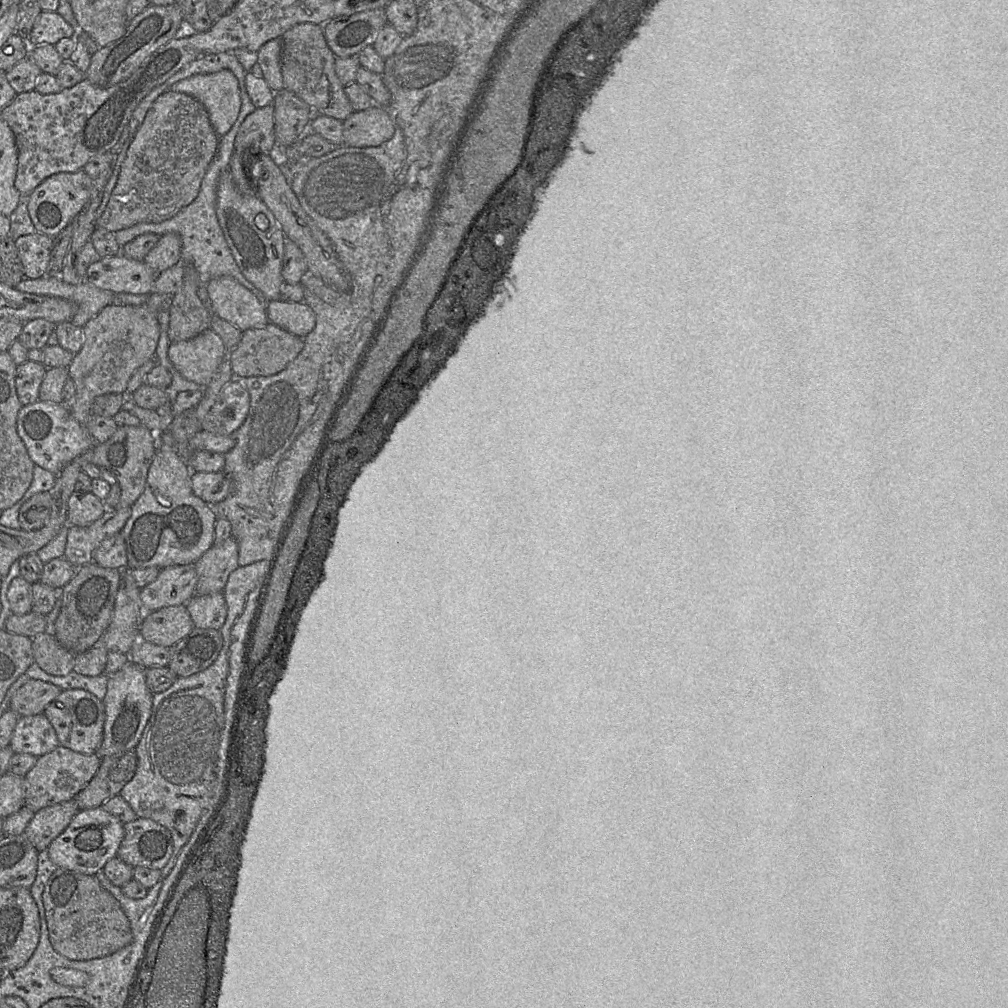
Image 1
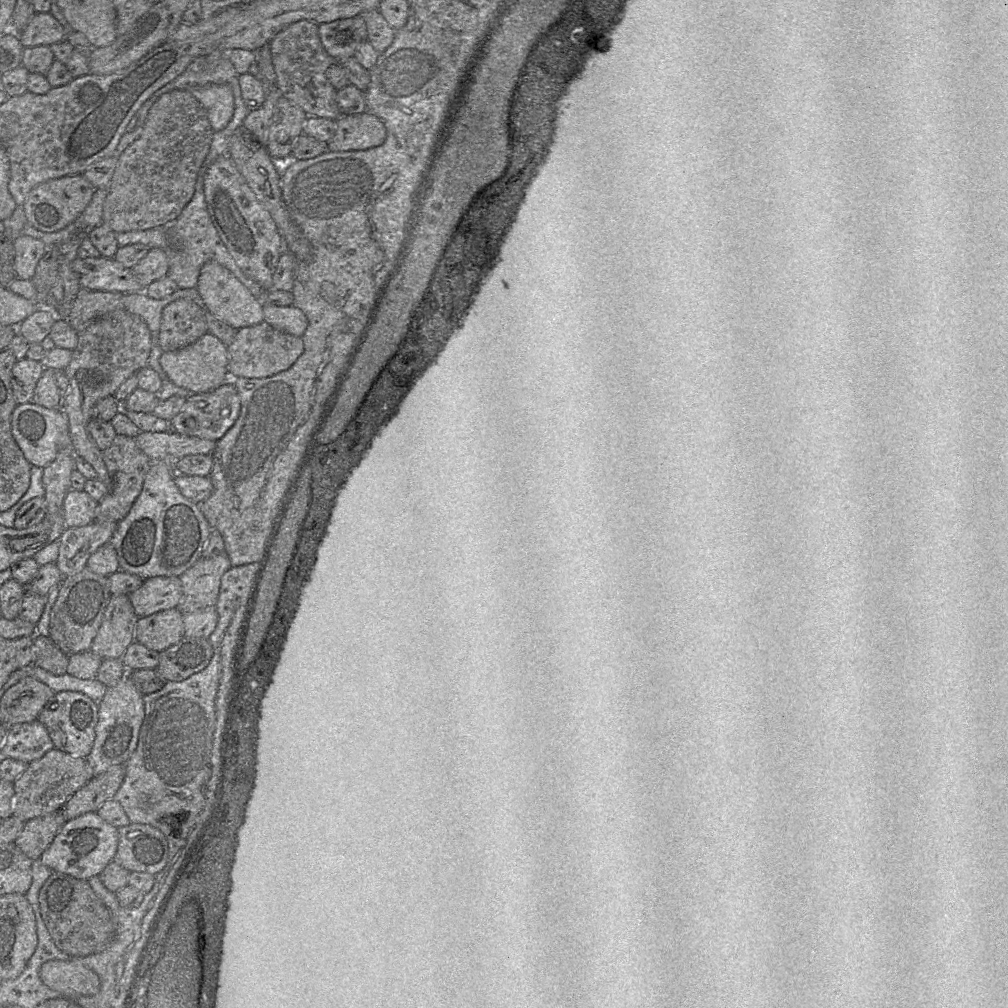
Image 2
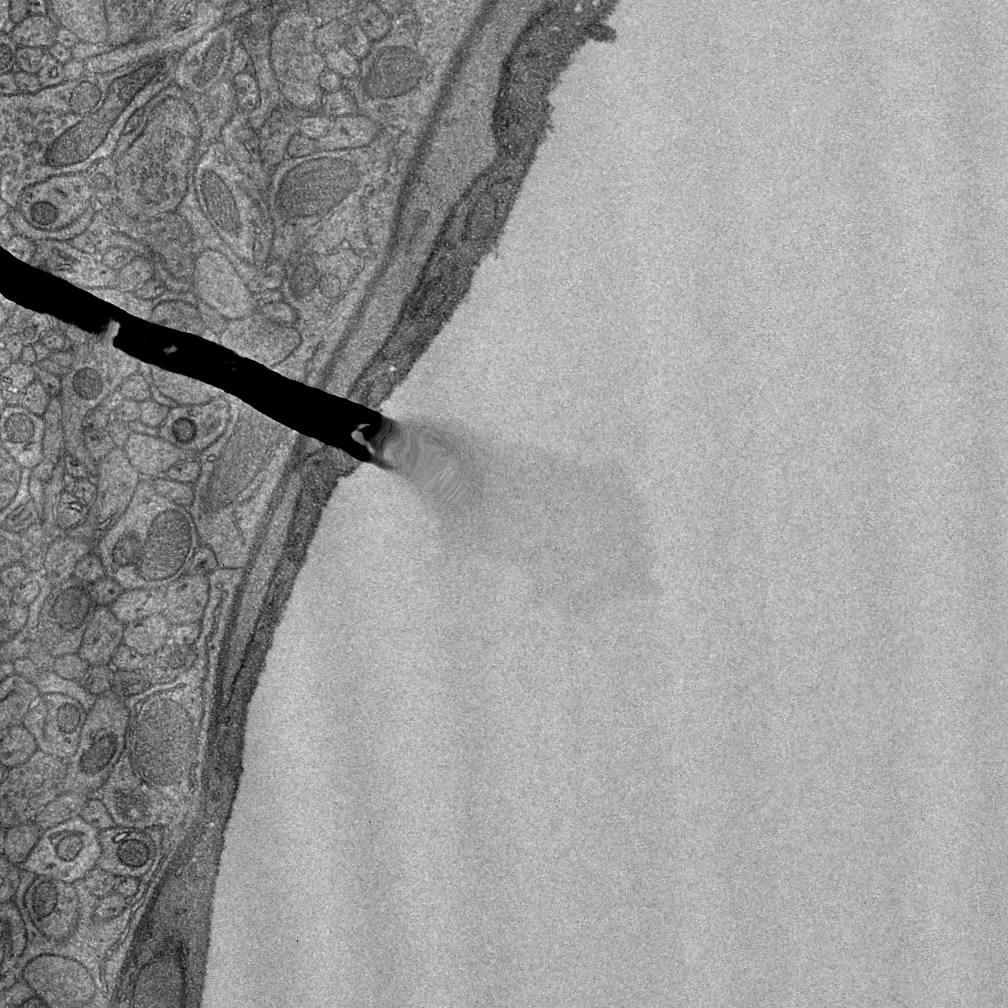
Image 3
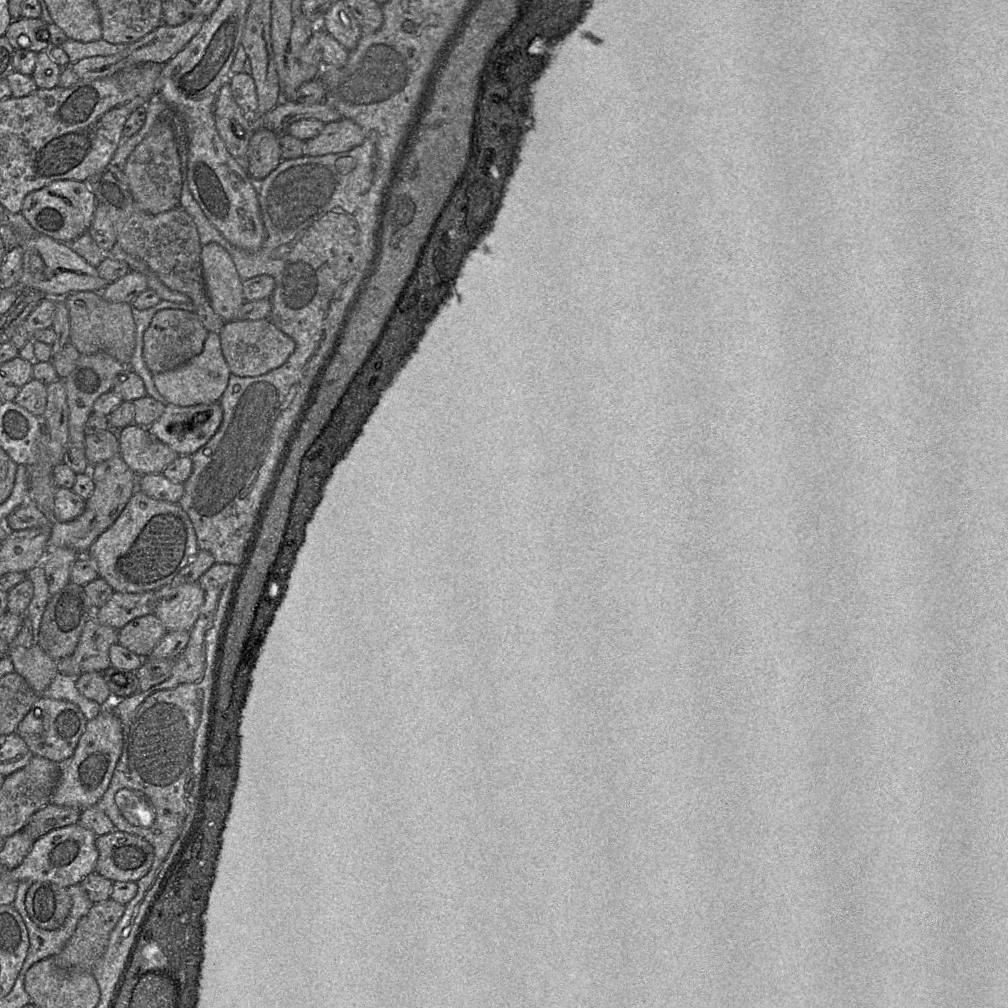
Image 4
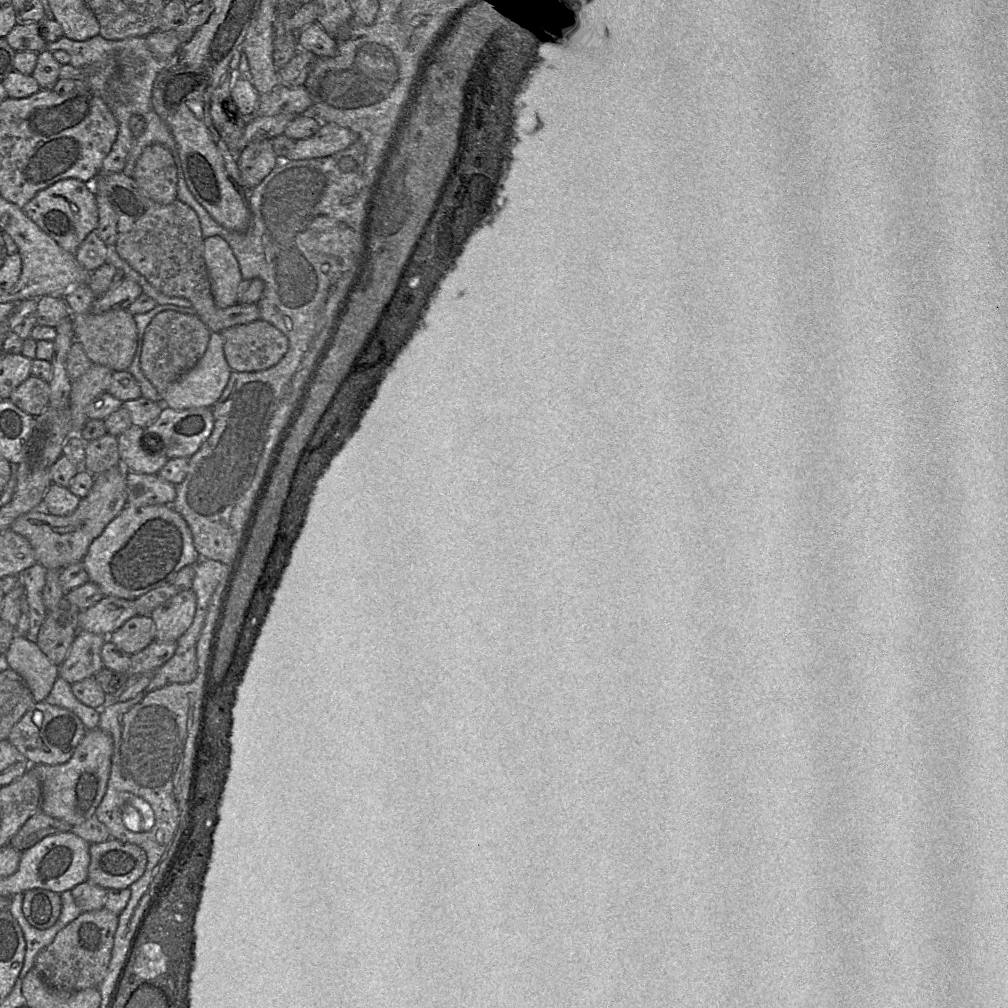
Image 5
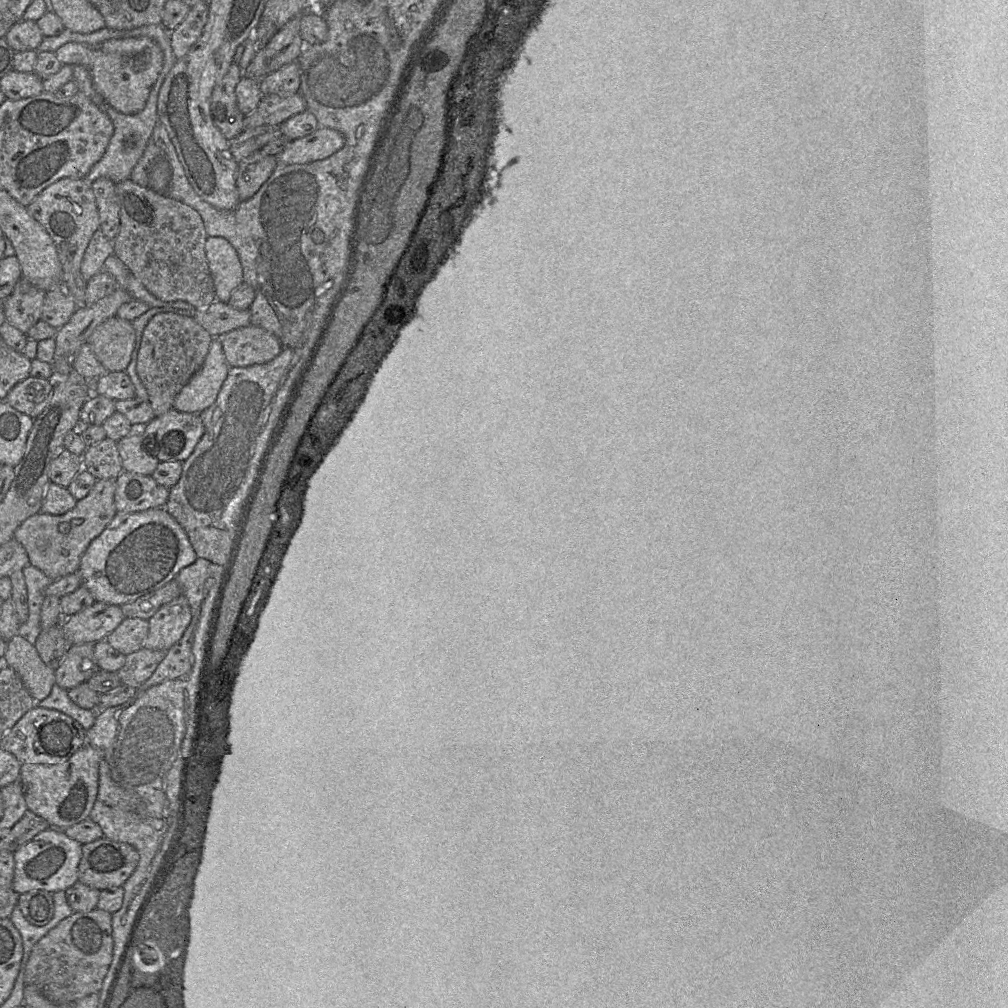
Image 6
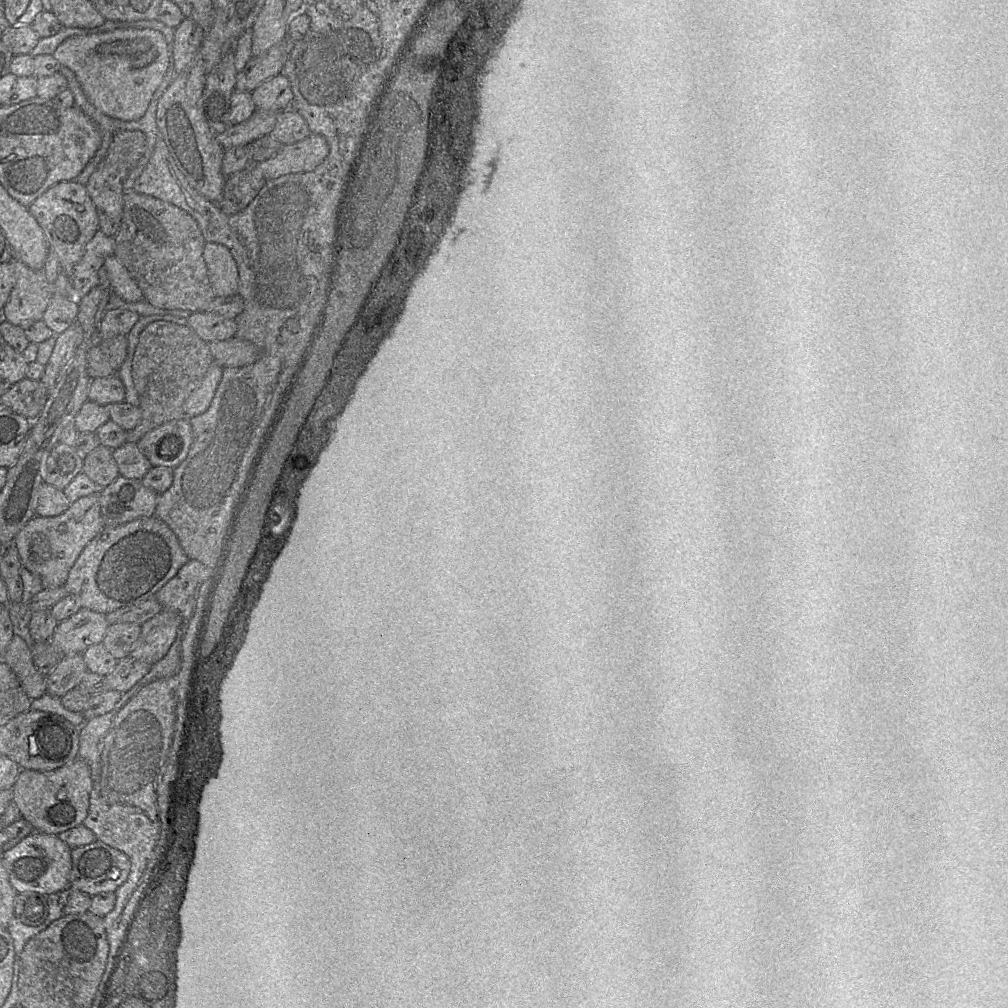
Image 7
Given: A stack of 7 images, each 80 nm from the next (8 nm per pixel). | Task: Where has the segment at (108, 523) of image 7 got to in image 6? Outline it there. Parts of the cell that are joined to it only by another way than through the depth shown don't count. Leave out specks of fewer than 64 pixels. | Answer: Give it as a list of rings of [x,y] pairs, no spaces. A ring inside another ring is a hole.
[[[122,471],[115,479],[114,503],[117,513],[133,513],[164,508],[169,488],[158,484],[151,475]]]

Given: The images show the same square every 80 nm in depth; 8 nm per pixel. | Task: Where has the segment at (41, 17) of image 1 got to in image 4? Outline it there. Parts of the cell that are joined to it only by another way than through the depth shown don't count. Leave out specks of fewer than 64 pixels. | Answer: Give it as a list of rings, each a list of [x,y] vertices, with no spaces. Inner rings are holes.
[[[21,17],[13,20],[5,32],[5,37],[15,50],[40,53],[51,48],[47,24],[41,17]]]

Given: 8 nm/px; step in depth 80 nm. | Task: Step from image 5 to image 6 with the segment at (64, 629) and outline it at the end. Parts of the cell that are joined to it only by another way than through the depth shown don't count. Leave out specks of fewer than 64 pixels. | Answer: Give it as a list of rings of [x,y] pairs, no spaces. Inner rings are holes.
[[[60,624],[41,630],[34,643],[42,661],[52,669],[60,665],[69,645]]]

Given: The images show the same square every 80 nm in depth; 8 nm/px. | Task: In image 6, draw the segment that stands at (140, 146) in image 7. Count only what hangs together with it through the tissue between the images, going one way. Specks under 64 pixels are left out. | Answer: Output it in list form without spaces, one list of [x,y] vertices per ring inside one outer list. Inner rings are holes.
[[[98,178],[91,184],[99,213],[99,229],[109,240],[114,240],[120,228],[120,209],[115,193],[115,183],[108,178]]]

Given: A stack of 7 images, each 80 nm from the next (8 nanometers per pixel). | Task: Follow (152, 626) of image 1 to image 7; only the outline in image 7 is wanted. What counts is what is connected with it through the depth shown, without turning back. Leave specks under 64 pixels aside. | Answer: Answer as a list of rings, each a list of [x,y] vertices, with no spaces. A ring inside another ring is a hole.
[[[117,623],[109,626],[102,644],[113,657],[120,660],[130,655],[141,634],[141,625],[136,623]]]

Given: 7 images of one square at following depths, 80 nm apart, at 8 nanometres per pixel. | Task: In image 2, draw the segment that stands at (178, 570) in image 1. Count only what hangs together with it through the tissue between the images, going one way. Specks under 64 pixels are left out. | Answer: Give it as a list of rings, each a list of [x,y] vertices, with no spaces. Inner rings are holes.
[[[157,576],[145,579],[128,597],[138,617],[177,607],[182,597],[180,577]]]

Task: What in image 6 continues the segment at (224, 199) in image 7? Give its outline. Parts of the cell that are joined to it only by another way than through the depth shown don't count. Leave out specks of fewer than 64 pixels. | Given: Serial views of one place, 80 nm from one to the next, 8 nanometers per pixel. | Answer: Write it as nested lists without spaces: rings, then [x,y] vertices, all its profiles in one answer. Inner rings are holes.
[[[258,150],[238,163],[236,188],[241,201],[251,198],[278,166],[275,156]]]

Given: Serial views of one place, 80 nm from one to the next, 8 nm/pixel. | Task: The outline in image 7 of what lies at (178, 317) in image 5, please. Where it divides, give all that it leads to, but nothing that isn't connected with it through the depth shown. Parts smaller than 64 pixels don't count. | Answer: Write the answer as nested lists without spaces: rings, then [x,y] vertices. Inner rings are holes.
[[[166,320],[149,324],[140,334],[132,361],[132,378],[139,395],[141,419],[130,431],[127,442],[137,443],[147,432],[166,422],[186,418],[183,405],[191,392],[200,384],[214,362],[208,343],[202,340],[189,326]]]

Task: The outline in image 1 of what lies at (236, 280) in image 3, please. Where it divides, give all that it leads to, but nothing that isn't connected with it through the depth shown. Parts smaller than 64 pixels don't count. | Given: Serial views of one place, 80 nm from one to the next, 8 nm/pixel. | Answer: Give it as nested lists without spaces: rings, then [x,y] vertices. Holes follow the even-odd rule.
[[[229,276],[210,280],[207,284],[210,310],[242,332],[268,324],[266,309],[245,286]]]

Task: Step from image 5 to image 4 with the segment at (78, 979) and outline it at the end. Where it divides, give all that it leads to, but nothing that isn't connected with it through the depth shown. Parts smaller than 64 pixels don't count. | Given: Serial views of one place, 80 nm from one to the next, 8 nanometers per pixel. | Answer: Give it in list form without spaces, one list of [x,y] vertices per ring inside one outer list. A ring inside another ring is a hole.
[[[111,898],[94,903],[84,915],[68,939],[63,949],[53,957],[57,967],[68,972],[91,972],[94,964],[102,956],[108,943],[111,930],[114,928],[125,910],[125,905]]]

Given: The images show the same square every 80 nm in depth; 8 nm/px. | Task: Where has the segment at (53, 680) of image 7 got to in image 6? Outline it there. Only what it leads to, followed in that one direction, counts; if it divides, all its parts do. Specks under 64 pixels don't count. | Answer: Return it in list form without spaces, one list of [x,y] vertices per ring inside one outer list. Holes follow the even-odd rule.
[[[94,644],[69,645],[63,660],[55,669],[55,684],[69,690],[86,682],[98,670]]]

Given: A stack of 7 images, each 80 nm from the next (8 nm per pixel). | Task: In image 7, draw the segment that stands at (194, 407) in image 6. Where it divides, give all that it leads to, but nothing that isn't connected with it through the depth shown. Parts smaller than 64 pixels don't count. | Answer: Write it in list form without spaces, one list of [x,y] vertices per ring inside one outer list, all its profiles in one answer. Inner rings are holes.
[[[213,362],[203,380],[191,392],[183,405],[186,418],[201,414],[209,407],[222,376],[223,367]]]

